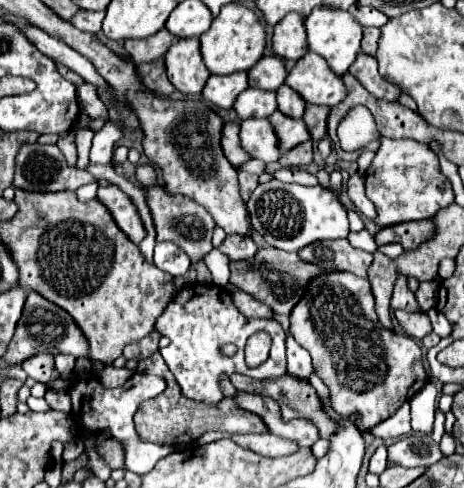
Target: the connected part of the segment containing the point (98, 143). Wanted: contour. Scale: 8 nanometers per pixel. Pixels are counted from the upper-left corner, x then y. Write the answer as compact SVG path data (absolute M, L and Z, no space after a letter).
M108 120L102 130L94 132L94 138L92 138L92 150L90 150L90 162L96 162L96 164L106 164L110 162L112 158L112 150L114 146L118 144L118 140L124 136L122 128L114 122L114 120Z

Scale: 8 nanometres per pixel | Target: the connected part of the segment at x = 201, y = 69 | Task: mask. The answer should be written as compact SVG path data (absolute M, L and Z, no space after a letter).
M182 38L172 44L166 52L166 68L174 88L190 96L200 94L210 76L210 70L202 62L198 38Z

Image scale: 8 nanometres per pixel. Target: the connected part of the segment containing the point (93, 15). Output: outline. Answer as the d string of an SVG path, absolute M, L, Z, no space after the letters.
M78 10L78 12L74 14L74 18L70 20L70 24L72 24L72 26L76 26L78 30L84 30L84 32L96 34L96 32L100 32L102 18L104 18L104 12L88 12L88 10Z

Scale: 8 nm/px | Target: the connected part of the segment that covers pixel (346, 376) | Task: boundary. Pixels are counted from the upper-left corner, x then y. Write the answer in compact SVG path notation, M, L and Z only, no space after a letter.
M350 272L326 274L310 284L306 298L290 314L290 334L310 352L316 374L330 388L332 408L342 416L358 416L362 432L390 418L428 382L416 340L390 332L378 322L370 282Z

